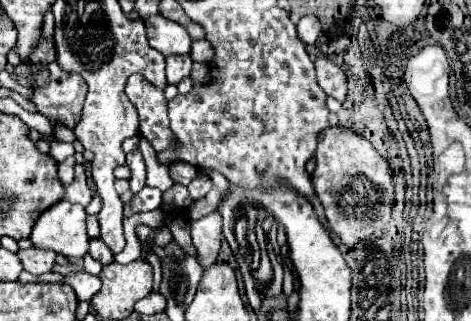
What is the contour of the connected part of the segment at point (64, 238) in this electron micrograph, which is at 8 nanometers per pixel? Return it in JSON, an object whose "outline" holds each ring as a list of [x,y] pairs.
{"outline":[[[59,201],[37,219],[29,239],[35,247],[51,249],[67,259],[85,257],[89,237],[85,231],[85,209],[69,201]]]}

